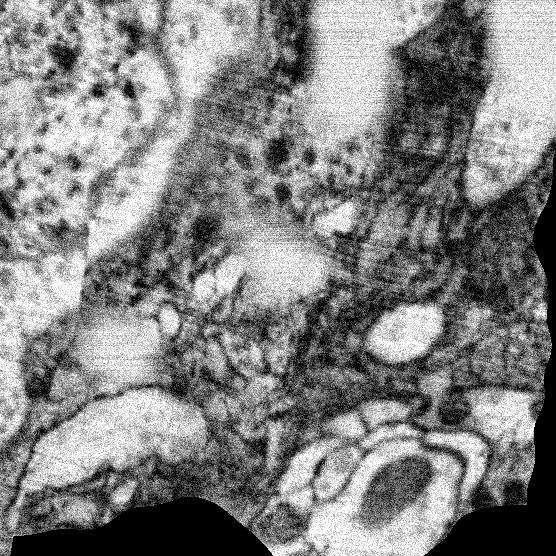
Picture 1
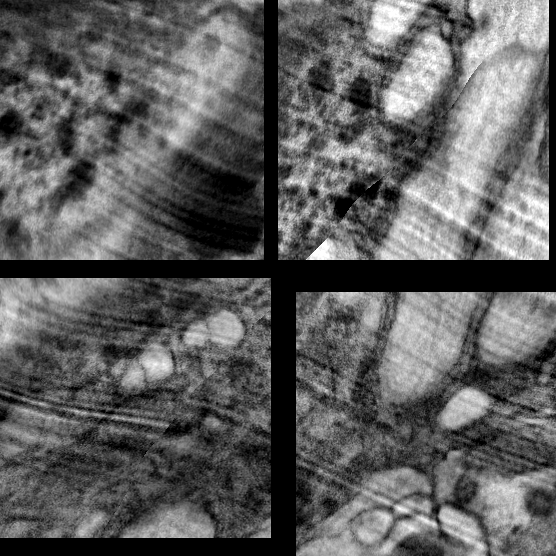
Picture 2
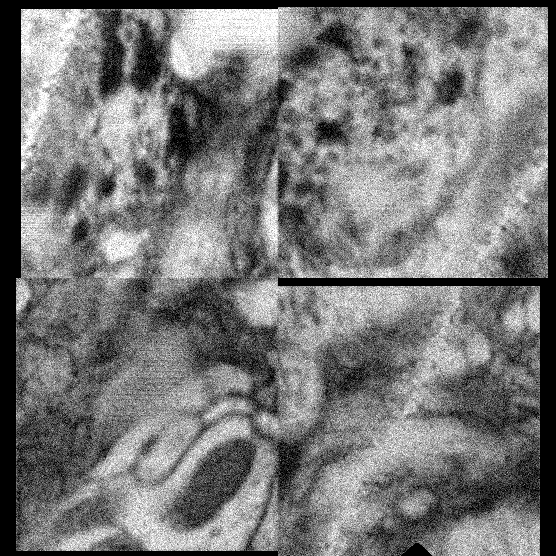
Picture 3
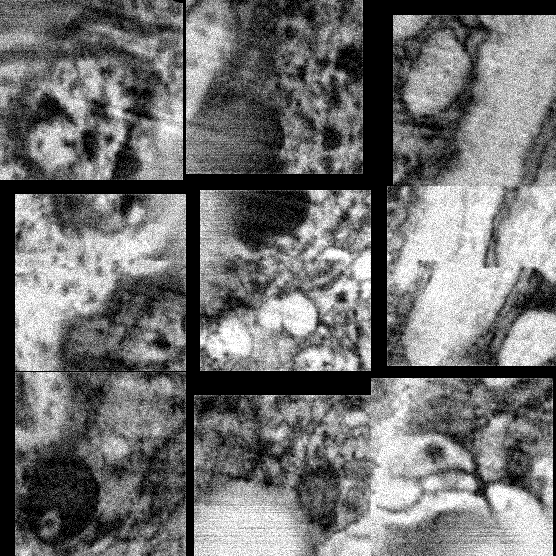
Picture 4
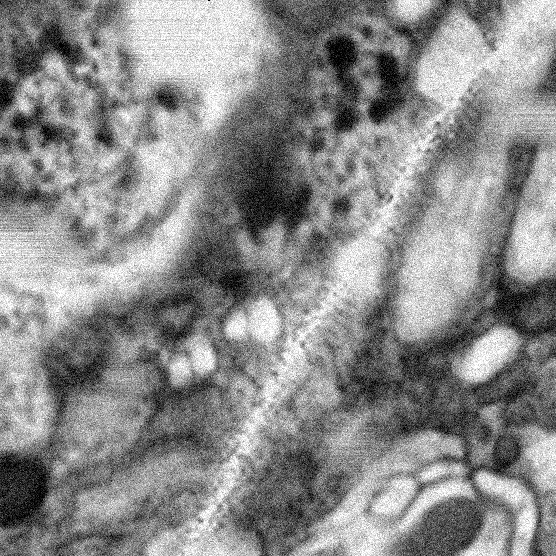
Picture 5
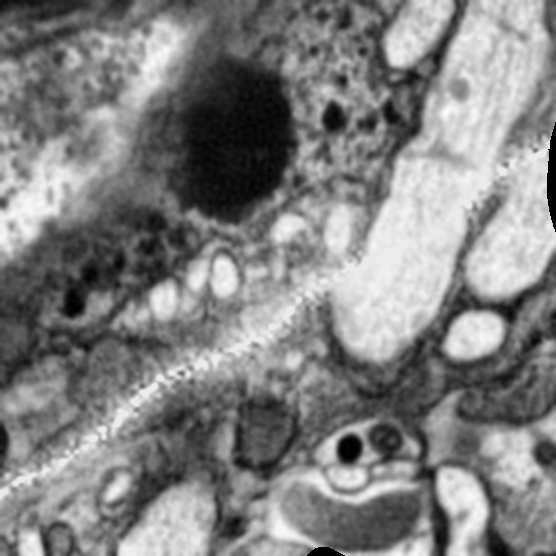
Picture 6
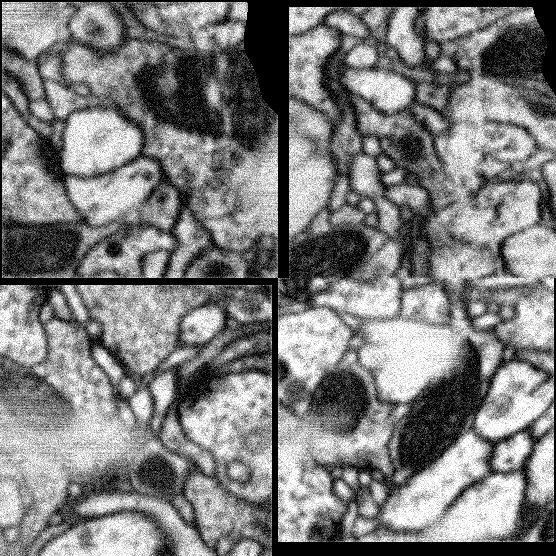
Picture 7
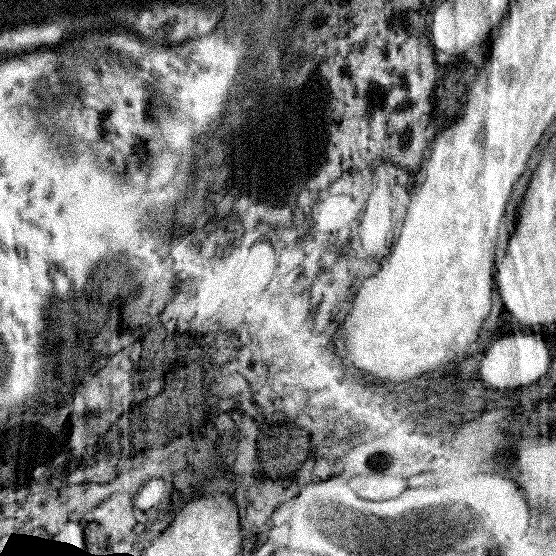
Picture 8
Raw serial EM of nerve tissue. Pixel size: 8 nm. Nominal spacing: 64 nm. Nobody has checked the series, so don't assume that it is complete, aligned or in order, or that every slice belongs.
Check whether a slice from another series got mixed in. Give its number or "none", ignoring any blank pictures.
7

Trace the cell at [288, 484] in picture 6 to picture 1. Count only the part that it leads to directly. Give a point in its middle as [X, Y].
[389, 521]

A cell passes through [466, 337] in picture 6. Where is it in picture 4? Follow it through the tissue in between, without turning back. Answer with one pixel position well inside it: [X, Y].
[536, 338]

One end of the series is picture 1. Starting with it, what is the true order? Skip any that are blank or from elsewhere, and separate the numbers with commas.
1, 3, 5, 2, 4, 8, 6

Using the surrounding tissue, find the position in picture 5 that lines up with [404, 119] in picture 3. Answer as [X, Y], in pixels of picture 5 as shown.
[125, 124]

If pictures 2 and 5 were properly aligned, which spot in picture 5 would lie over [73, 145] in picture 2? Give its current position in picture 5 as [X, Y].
[112, 138]

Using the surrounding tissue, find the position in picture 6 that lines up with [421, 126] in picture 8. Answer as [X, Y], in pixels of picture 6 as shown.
[379, 144]

